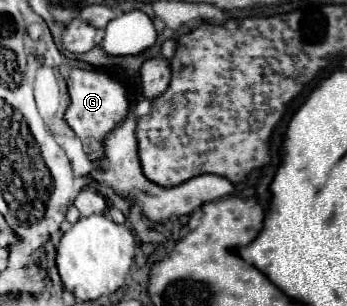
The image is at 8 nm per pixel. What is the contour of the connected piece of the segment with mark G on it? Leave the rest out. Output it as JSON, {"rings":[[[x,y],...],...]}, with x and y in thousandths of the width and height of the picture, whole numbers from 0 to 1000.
{"rings":[[[205,225],[193,284],[205,310],[205,343],[187,369],[187,389],[205,408],[205,422],[233,448],[251,513],[262,526],[285,526],[297,507],[291,493],[297,441],[308,441],[326,415],[337,415],[372,363],[366,297],[331,252],[285,232],[251,232],[251,225]]]}

